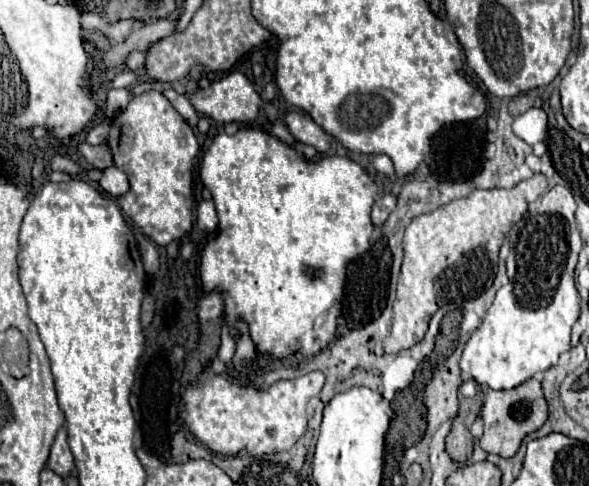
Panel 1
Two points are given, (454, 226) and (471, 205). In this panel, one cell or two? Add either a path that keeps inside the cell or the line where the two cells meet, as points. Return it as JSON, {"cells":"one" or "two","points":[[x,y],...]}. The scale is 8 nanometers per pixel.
{"cells":"one","points":[[466,219]]}

